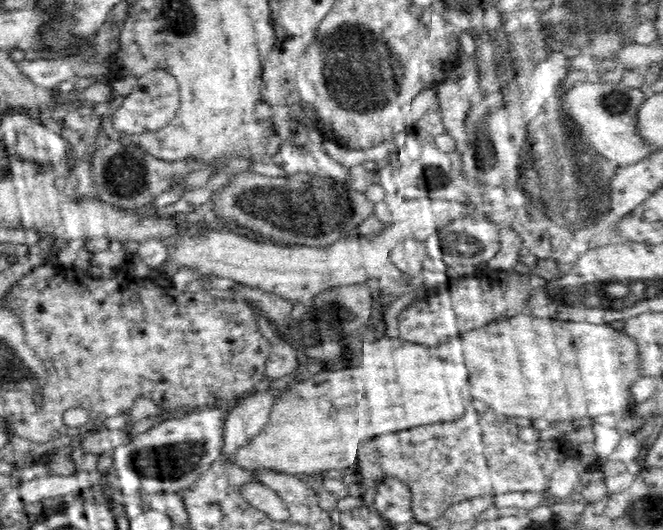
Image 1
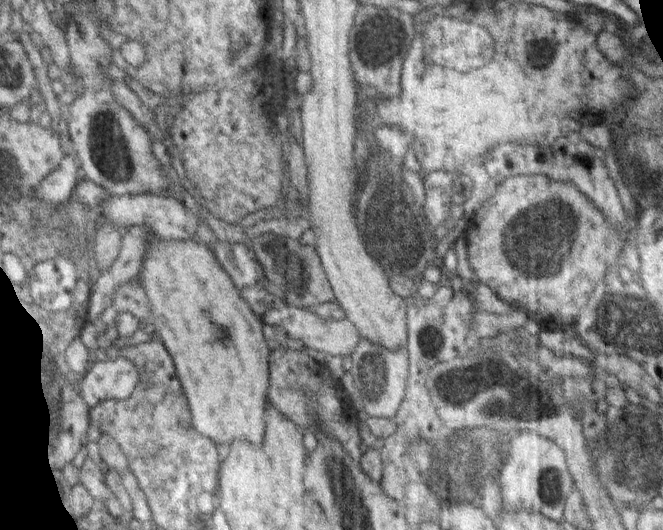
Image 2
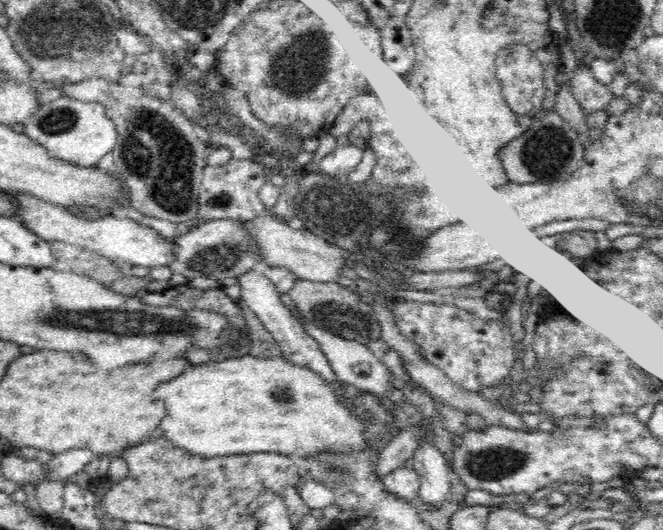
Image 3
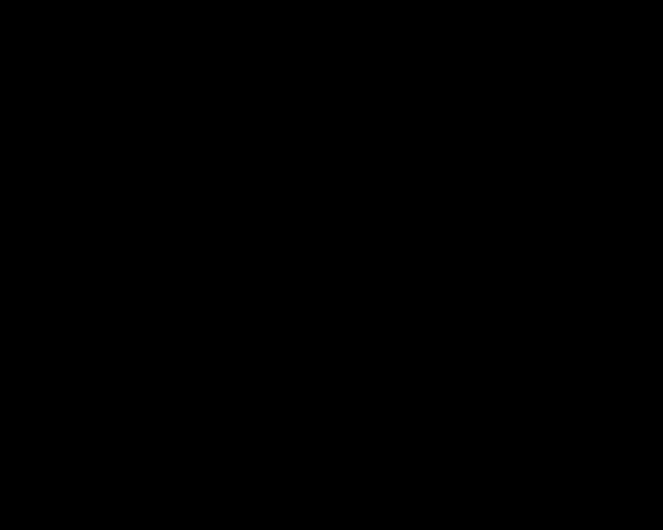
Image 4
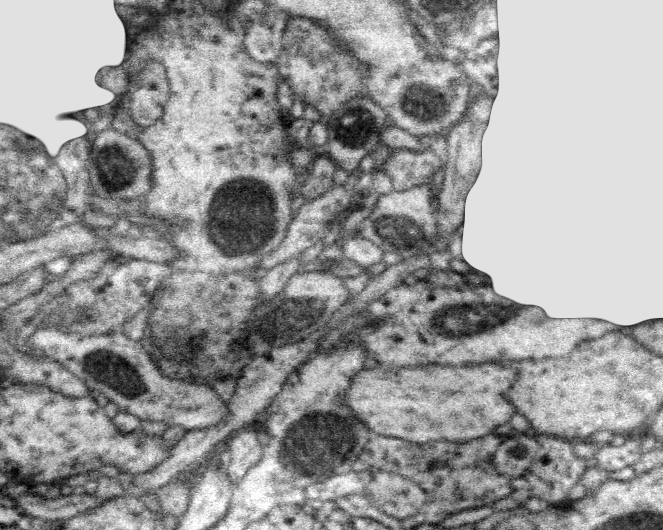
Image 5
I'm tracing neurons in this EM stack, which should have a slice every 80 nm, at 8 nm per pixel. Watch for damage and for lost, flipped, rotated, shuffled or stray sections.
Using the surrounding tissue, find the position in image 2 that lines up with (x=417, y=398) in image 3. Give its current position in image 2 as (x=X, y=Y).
(x=189, y=202)

